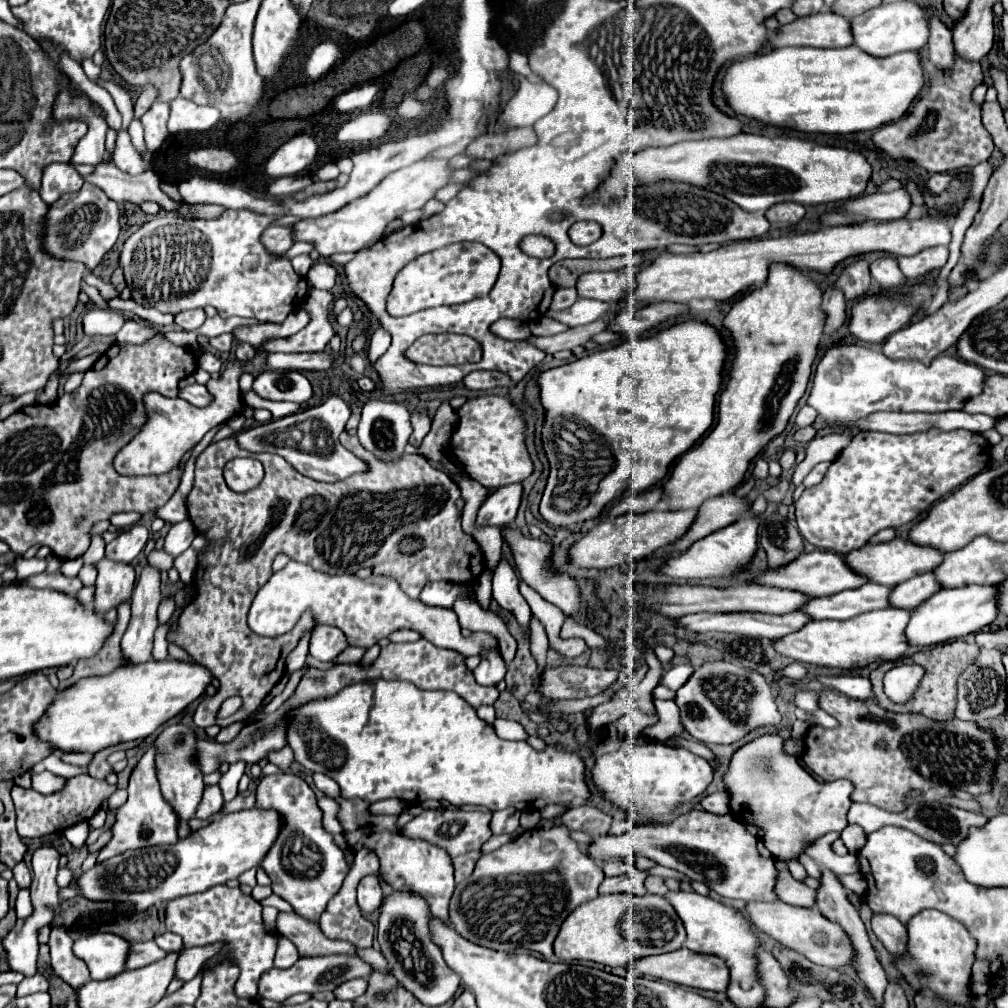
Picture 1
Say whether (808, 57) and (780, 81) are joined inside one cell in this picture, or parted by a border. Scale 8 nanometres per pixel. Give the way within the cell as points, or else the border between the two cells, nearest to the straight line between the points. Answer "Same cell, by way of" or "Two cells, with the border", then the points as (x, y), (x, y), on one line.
Same cell, by way of (792, 58)

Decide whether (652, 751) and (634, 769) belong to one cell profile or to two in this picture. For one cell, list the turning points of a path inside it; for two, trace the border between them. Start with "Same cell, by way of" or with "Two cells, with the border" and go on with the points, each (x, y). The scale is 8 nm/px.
Same cell, by way of (639, 755)

